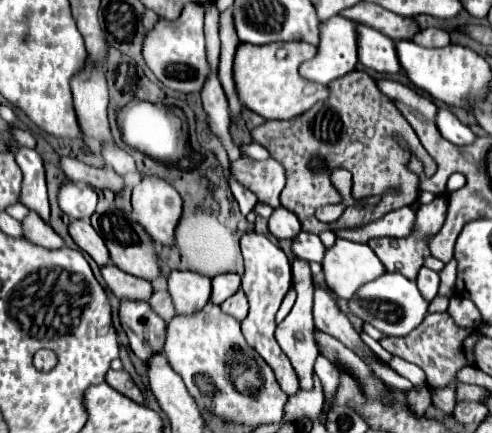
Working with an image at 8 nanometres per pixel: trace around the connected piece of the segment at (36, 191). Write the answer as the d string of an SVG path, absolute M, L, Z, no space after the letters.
M18 148L16 162L24 174L22 190L20 190L20 204L36 212L44 222L48 222L50 206L48 206L48 196L46 196L46 178L44 178L44 166L42 166L40 154L30 148Z

